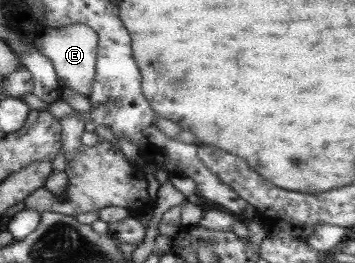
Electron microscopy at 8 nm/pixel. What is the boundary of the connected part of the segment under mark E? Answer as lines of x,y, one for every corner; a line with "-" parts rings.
73,24
59,29
44,29
33,38
33,44
53,65
61,86
87,98
89,85
95,77
97,35
82,24

